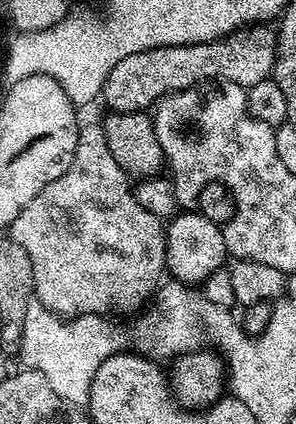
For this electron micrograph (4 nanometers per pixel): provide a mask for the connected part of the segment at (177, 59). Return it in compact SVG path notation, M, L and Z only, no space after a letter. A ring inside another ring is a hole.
M254 24L203 44L147 48L147 52L135 52L135 56L119 60L119 64L107 72L100 97L103 102L105 98L112 113L139 114L156 107L166 94L201 88L206 83L233 82L246 88L259 84L271 77L276 57L276 31L267 24Z

